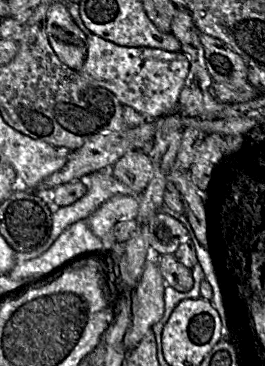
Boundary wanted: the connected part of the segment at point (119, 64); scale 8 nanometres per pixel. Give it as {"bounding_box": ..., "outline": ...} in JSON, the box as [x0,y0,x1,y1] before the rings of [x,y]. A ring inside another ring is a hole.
{"bounding_box":[79,33,190,120],"outline":[[[93,33],[86,38],[87,55],[79,71],[85,79],[109,90],[123,106],[134,108],[148,120],[173,113],[190,69],[182,51],[120,46]]]}

